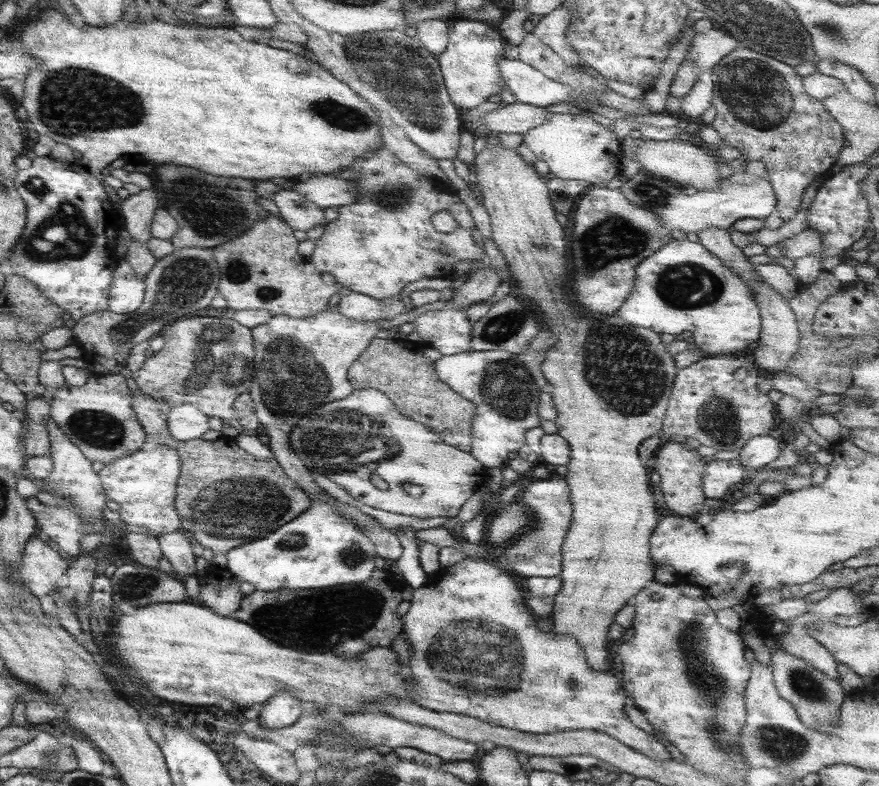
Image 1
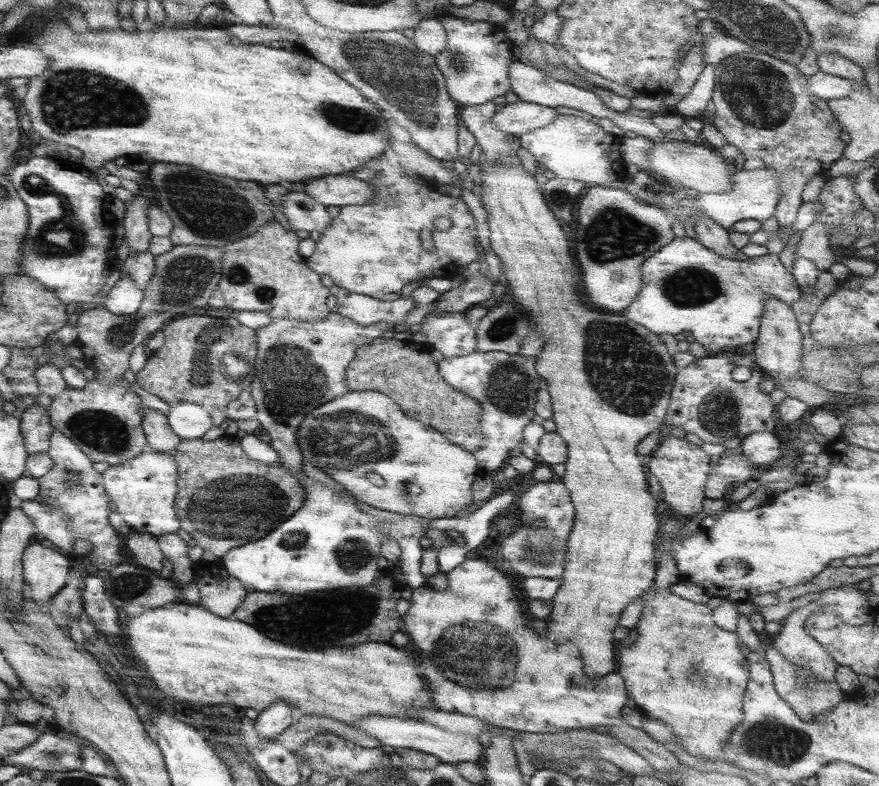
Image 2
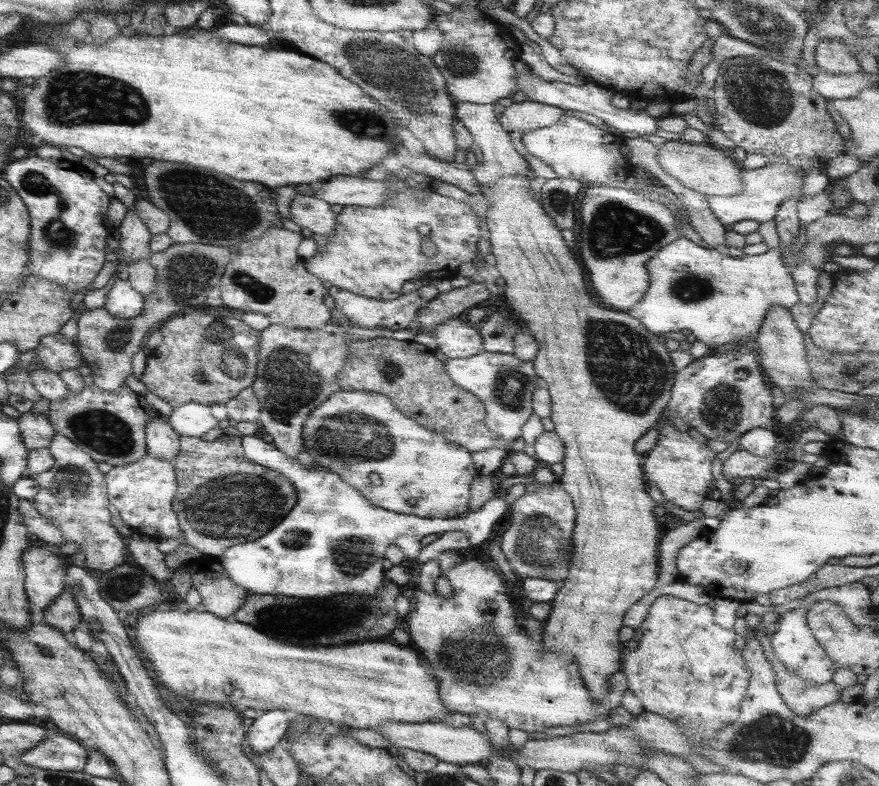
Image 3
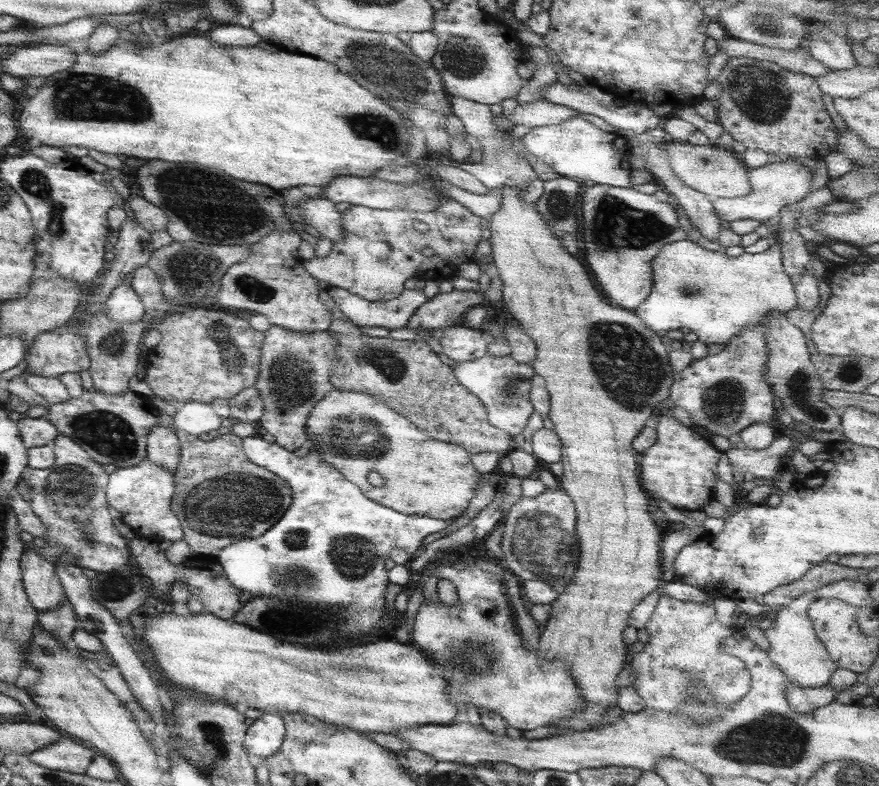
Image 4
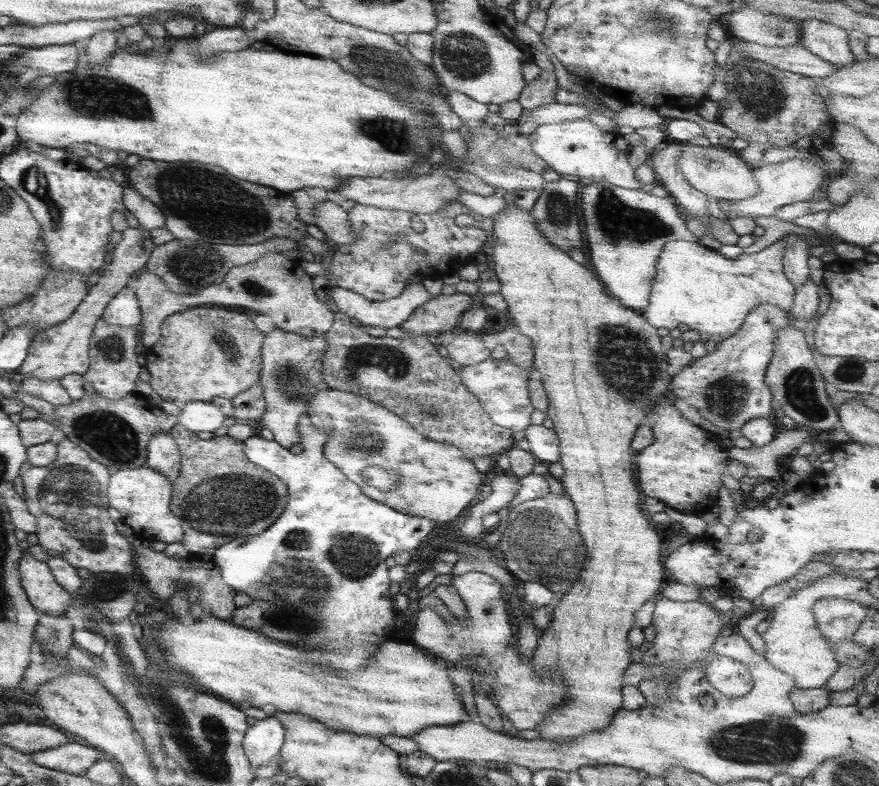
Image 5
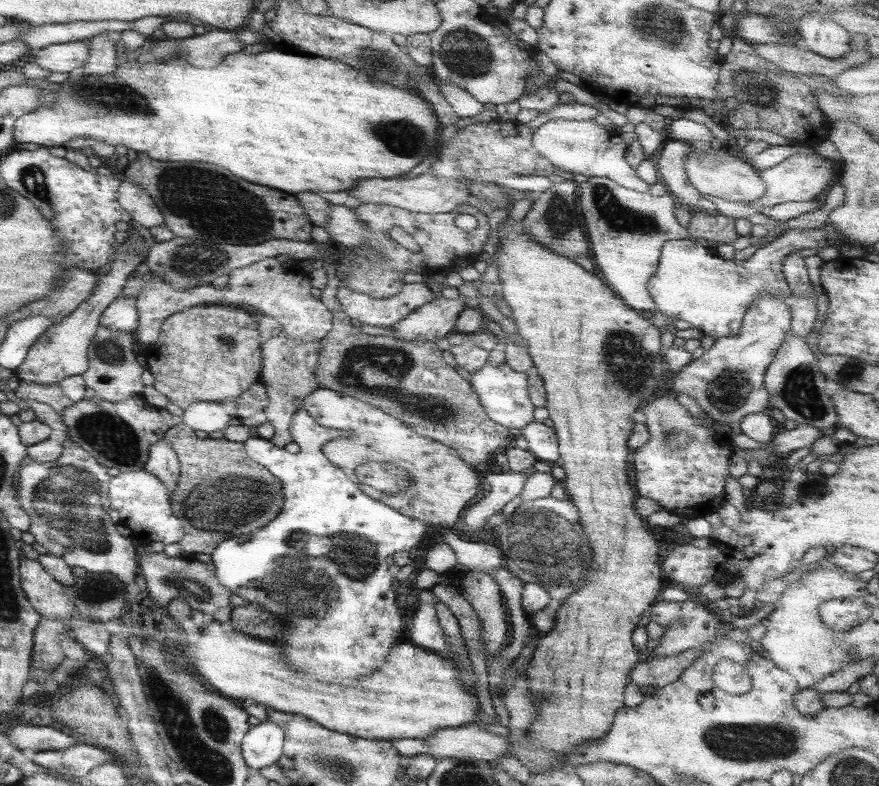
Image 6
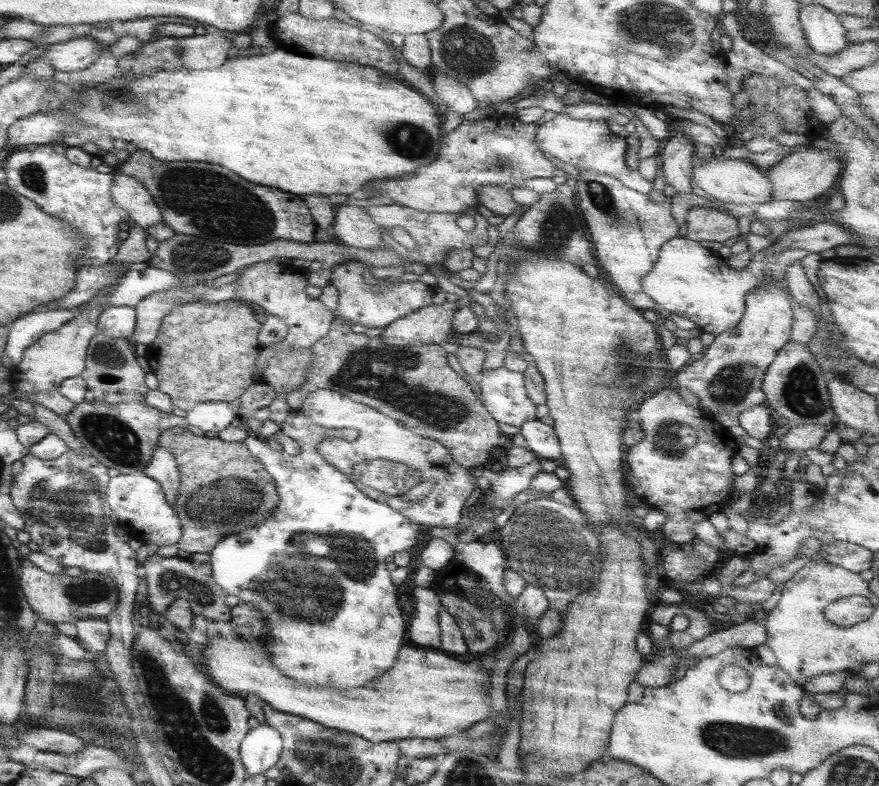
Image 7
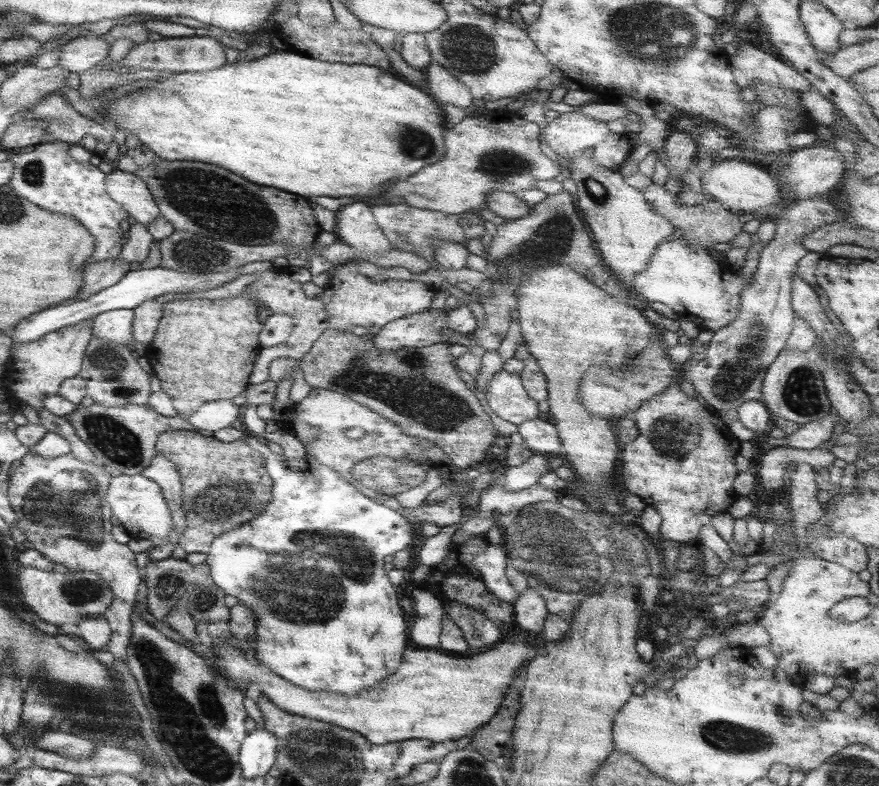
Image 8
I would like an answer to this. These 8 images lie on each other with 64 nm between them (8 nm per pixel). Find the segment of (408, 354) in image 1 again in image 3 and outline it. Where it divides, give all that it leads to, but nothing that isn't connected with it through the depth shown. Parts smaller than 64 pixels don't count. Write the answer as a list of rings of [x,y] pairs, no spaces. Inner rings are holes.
[[[378,336],[370,340],[355,340],[348,343],[347,359],[339,370],[337,383],[342,391],[376,392],[387,396],[396,408],[408,418],[423,425],[428,432],[439,434],[446,440],[467,448],[472,454],[506,443],[486,426],[485,406],[480,399],[454,384],[445,371],[444,362],[438,360],[428,347],[415,341],[399,341],[392,337]]]

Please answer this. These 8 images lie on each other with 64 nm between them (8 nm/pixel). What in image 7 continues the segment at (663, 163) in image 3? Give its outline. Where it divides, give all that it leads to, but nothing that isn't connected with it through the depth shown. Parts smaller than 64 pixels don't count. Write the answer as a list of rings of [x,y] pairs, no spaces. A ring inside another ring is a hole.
[[[717,151],[710,160],[701,162],[695,158],[691,170],[691,178],[706,194],[720,200],[722,204],[742,204],[756,207],[772,199],[771,184],[766,172],[756,168],[752,163],[743,159],[728,159]]]

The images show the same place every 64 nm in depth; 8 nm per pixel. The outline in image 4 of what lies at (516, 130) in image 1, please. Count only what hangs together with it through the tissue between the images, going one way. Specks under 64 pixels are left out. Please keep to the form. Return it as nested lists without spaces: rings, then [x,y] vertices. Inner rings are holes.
[[[542,100],[530,104],[520,104],[506,118],[512,123],[512,128],[527,126],[532,129],[556,125],[568,119],[579,117],[581,113],[572,109]]]

